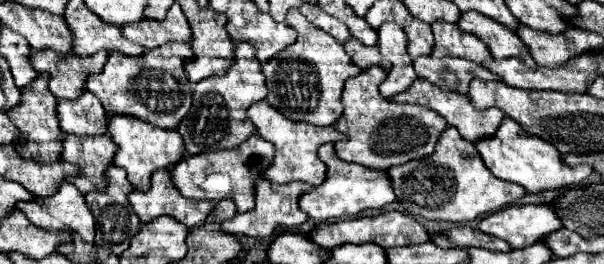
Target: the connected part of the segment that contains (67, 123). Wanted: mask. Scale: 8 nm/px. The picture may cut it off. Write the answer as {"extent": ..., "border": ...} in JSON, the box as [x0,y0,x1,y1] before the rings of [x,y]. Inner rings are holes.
{"extent":[56,91,106,135],"border":[[[84,91],[74,101],[58,101],[56,119],[64,133],[102,135],[106,133],[106,111],[98,97]]]}

